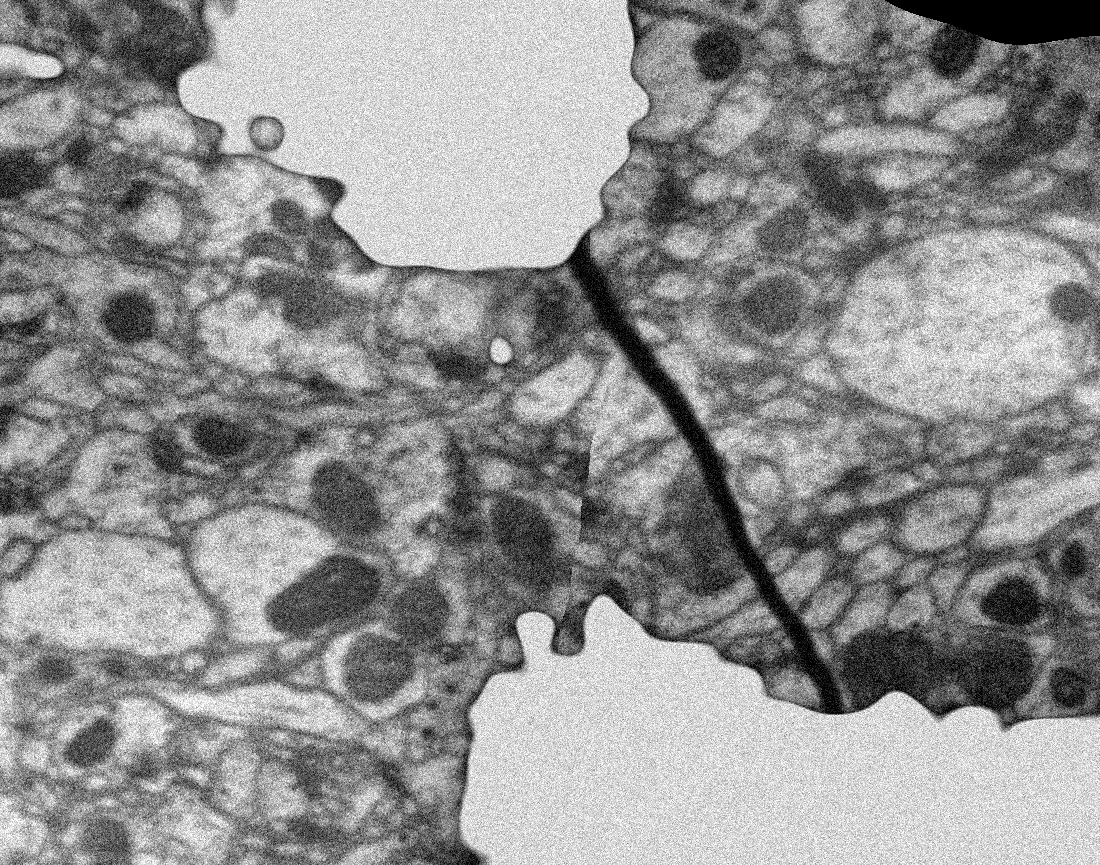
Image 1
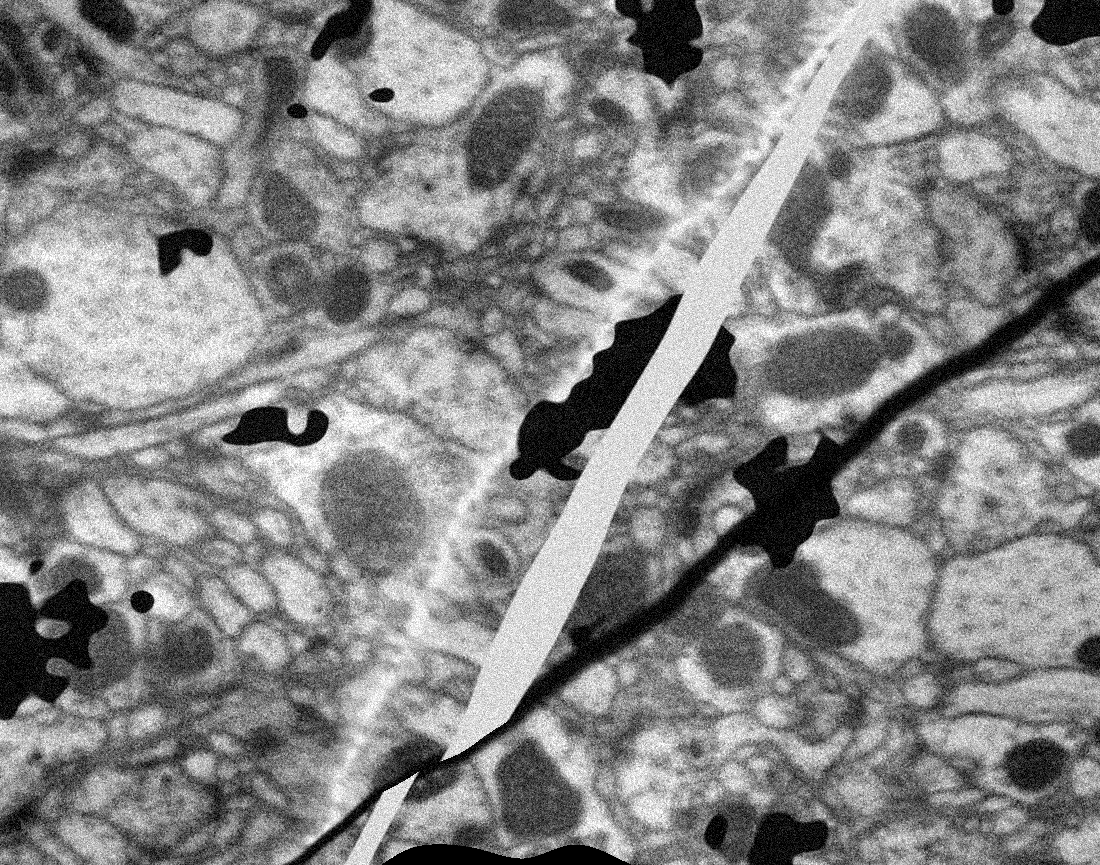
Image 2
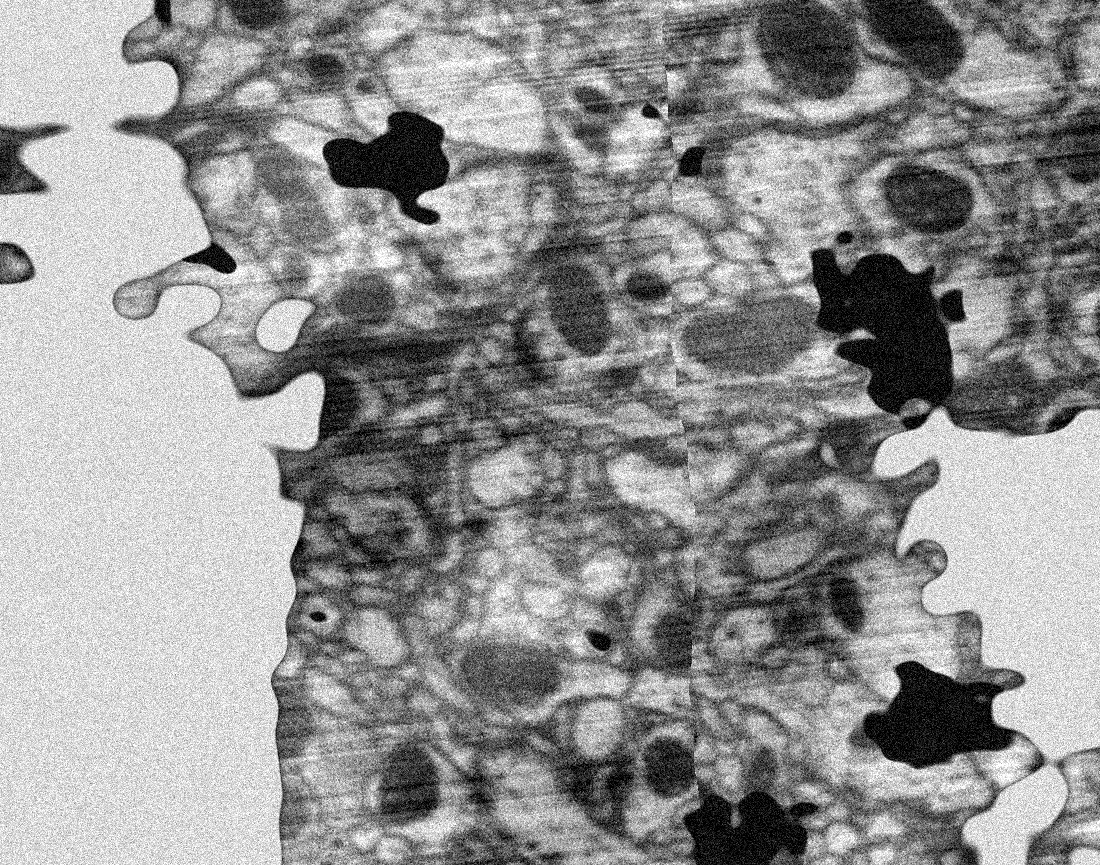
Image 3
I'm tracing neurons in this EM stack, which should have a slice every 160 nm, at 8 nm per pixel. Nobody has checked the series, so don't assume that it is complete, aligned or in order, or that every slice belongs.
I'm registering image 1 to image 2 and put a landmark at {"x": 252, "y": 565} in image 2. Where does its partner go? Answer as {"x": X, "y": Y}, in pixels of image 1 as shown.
{"x": 802, "y": 591}

